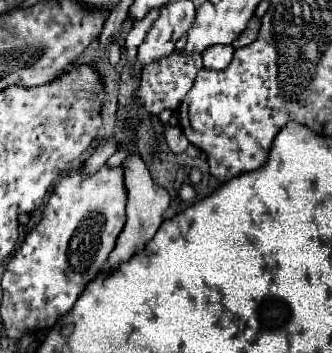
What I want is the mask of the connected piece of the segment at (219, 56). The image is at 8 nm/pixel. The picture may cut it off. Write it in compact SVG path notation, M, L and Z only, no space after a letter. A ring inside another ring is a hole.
M214 45L210 49L204 51L204 67L206 69L214 69L214 71L220 71L220 69L226 69L232 61L232 55L234 55L234 47L232 45Z

